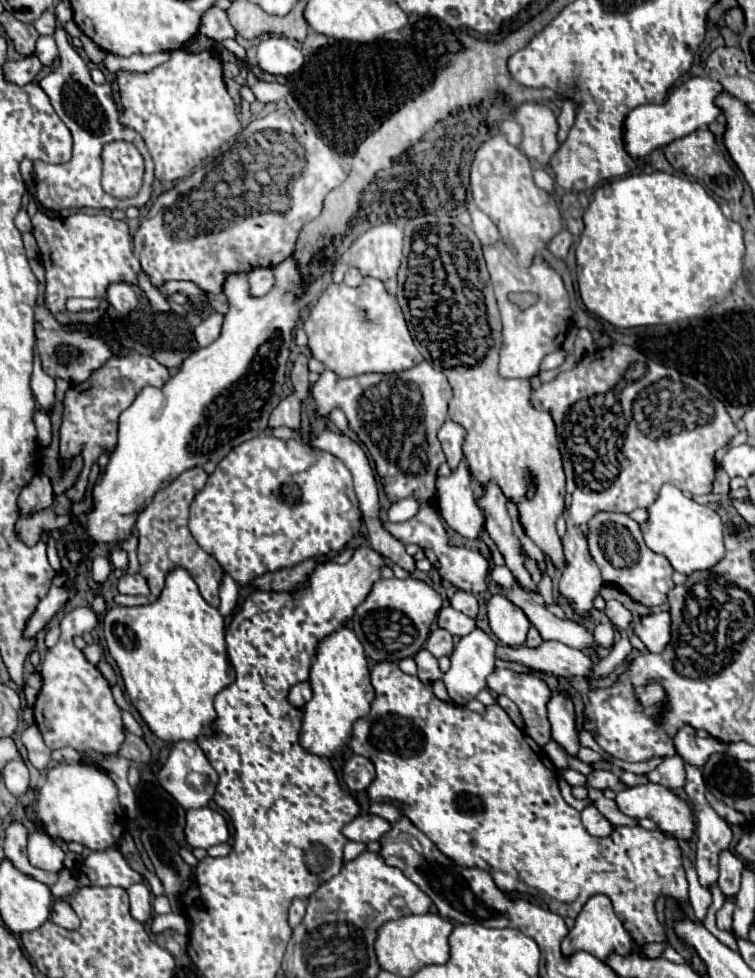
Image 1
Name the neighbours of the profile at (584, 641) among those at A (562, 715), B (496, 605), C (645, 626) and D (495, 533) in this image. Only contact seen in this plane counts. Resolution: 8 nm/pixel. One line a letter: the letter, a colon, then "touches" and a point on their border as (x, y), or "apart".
A: apart
B: touches (517, 606)
C: apart
D: touches (522, 585)

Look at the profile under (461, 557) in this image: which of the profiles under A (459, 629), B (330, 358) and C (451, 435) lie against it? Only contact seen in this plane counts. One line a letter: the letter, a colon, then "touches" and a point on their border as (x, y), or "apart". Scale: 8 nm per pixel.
A: apart
B: touches (371, 372)
C: touches (440, 441)

